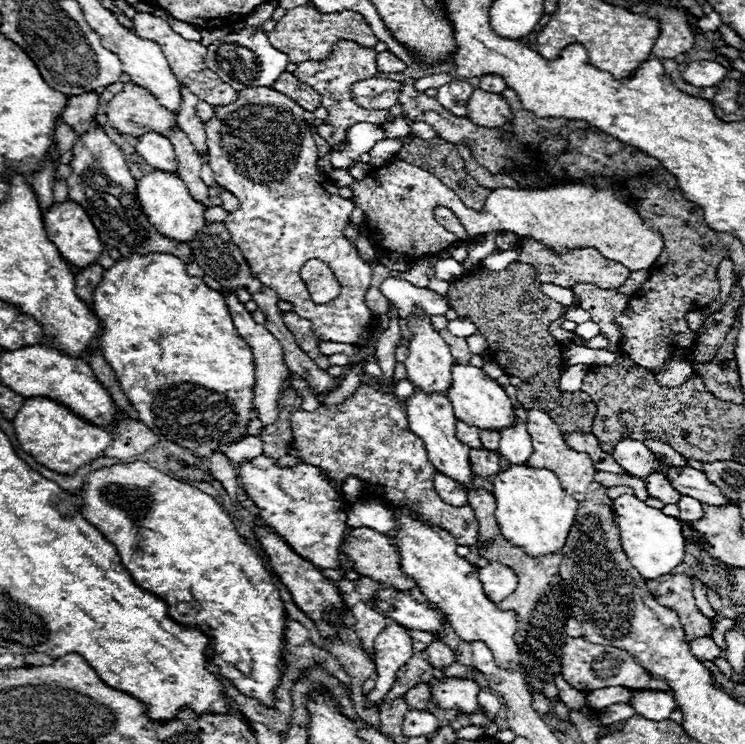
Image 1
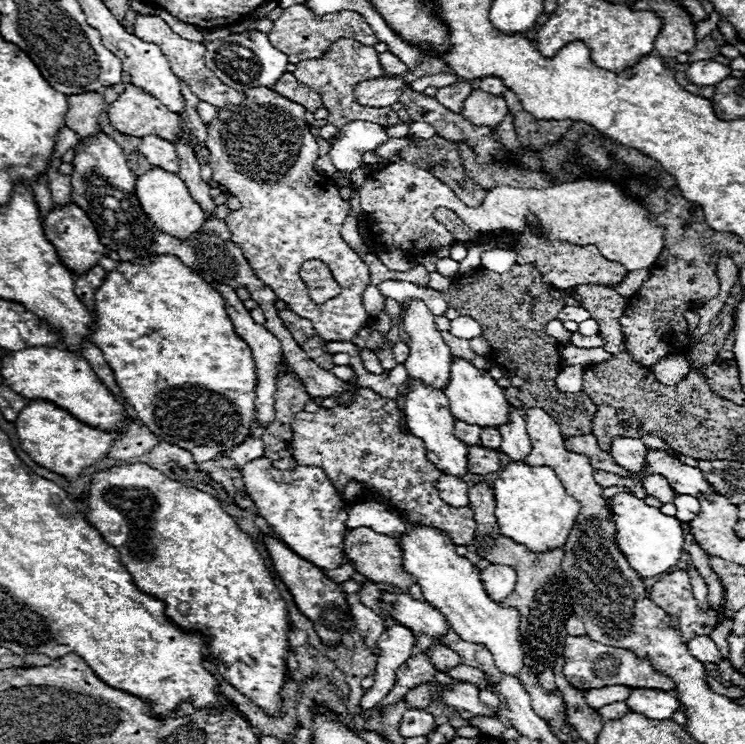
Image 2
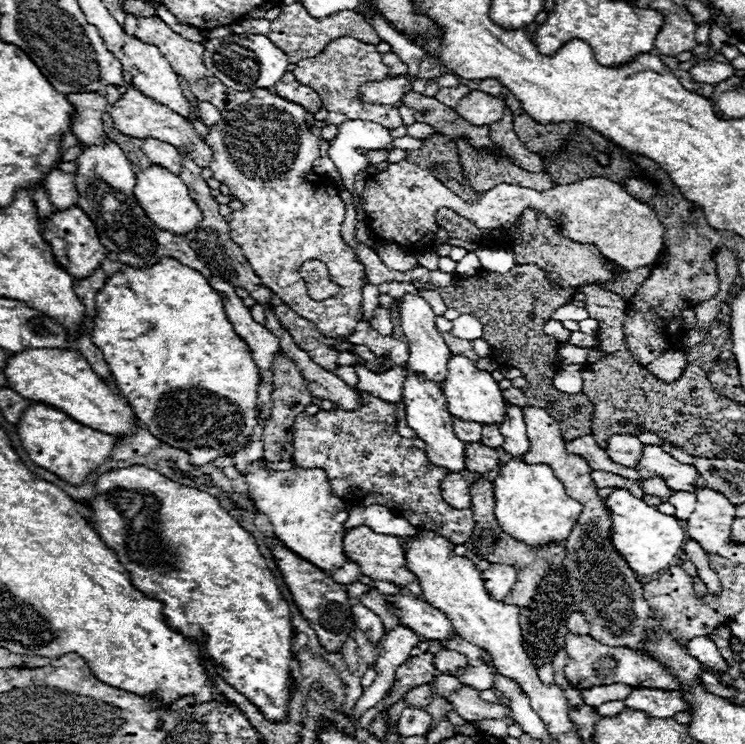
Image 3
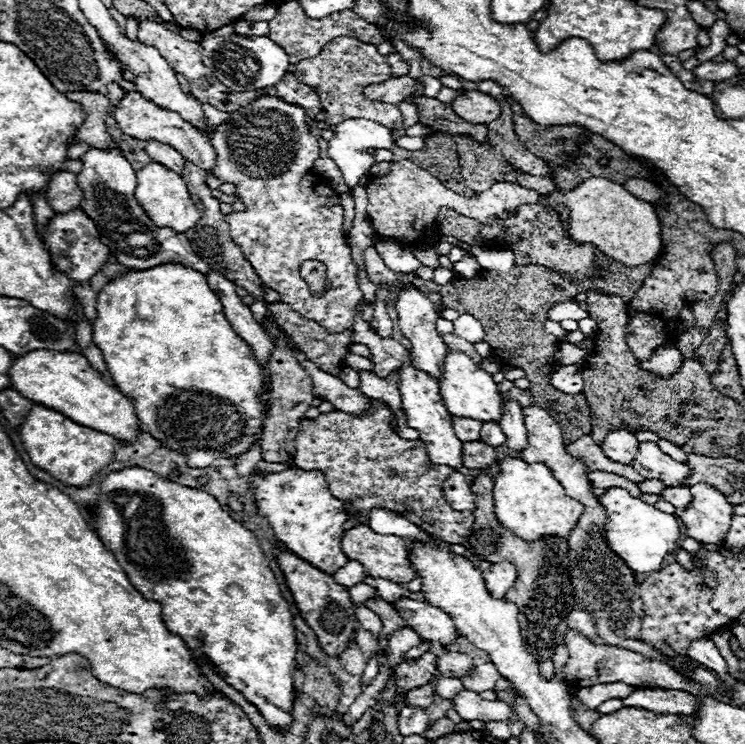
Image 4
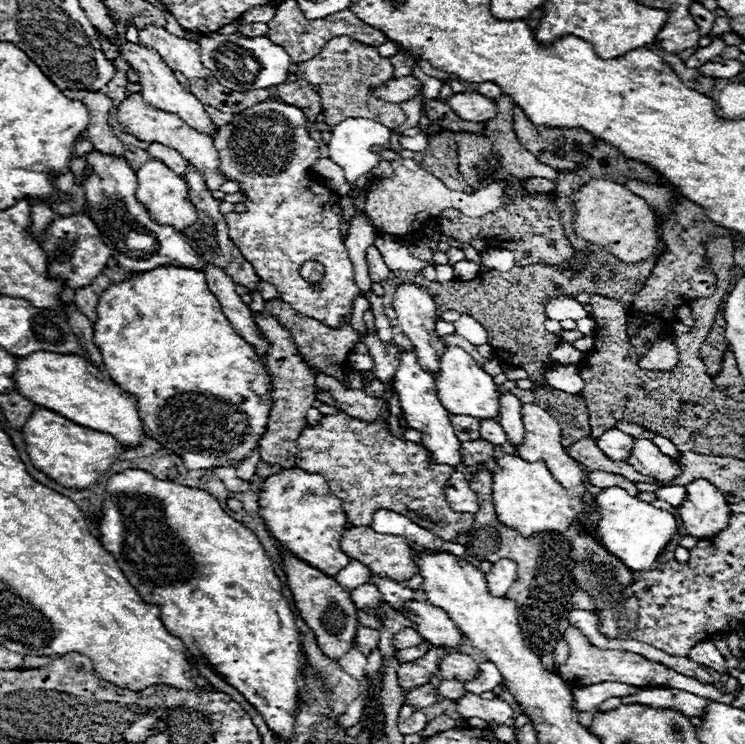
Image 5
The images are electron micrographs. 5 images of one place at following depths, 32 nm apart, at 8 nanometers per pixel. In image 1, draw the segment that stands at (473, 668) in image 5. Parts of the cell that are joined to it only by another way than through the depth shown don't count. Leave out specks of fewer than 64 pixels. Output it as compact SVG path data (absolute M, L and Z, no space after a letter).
M434 640L424 652L430 656L430 664L434 664L434 668L438 668L438 670L444 670L446 666L456 664L456 660L458 660L458 656L452 652L452 648L440 640Z

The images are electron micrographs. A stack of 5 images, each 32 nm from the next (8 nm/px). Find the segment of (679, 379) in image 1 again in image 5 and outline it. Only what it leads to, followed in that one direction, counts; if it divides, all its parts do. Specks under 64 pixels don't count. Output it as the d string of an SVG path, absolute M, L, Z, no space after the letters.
M662 336L658 338L640 358L640 368L654 368L654 370L670 370L678 362L678 352L674 346L674 338Z

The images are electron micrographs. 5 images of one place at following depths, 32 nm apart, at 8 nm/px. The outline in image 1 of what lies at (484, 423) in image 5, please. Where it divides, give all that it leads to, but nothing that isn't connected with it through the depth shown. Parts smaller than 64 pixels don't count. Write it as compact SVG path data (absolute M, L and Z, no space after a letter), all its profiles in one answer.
M482 430L480 440L482 440L482 446L484 446L484 448L498 450L498 444L500 444L500 432L496 432L496 430Z

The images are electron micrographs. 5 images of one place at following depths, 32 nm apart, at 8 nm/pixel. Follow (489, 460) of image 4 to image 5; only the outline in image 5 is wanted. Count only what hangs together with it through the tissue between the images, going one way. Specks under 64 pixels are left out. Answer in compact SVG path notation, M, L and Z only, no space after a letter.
M478 438L478 440L464 442L458 452L462 456L462 464L466 464L466 466L480 466L484 460L492 458L494 446L488 440Z

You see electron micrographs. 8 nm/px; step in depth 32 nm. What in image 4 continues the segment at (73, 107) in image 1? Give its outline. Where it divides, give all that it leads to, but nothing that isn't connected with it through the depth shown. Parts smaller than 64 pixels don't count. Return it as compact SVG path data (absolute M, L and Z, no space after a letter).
M68 92L70 100L80 102L86 110L86 124L78 130L78 140L88 142L94 148L120 148L120 144L108 134L106 114L112 108L112 102L100 92Z

